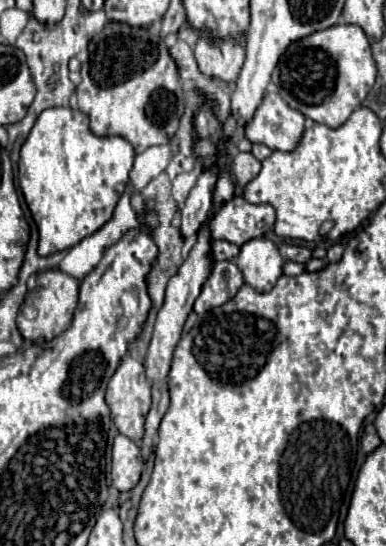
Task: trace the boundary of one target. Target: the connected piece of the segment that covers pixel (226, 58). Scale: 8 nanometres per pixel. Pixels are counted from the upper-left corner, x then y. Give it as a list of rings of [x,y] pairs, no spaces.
[[[199,37],[195,59],[203,75],[233,85],[243,67],[245,49],[235,41],[209,41],[207,37]]]

